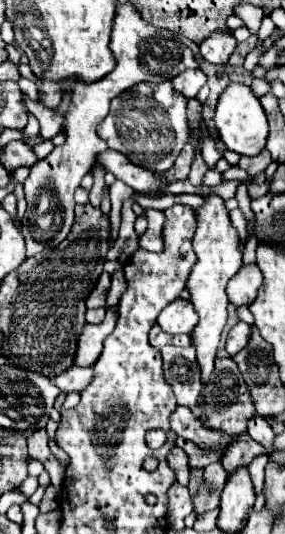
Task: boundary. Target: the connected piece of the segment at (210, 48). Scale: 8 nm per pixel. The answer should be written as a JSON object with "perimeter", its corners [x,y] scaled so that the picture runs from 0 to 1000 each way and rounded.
{"perimeter":[[[761,58],[726,77],[712,77],[698,88],[705,88],[712,110],[726,110],[733,118],[747,118],[747,122],[796,122],[811,99],[832,88],[832,77],[825,77],[818,66]]]}

